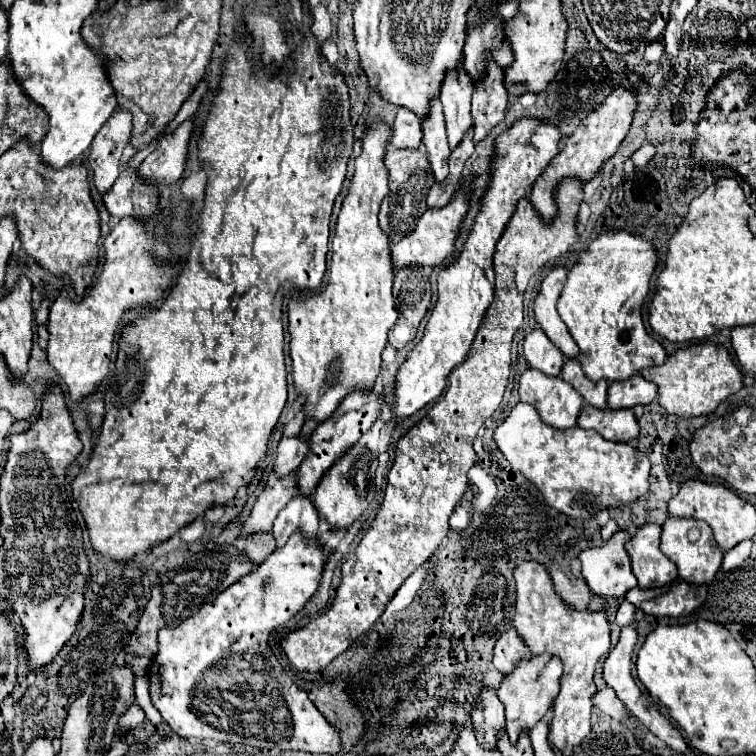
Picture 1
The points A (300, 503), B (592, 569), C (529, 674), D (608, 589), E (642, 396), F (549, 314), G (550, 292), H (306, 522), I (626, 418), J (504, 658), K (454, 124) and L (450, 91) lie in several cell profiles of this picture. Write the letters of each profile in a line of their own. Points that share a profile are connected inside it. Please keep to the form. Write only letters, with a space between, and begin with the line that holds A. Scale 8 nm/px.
A H
B D
C
E
F G
I
J
K L

